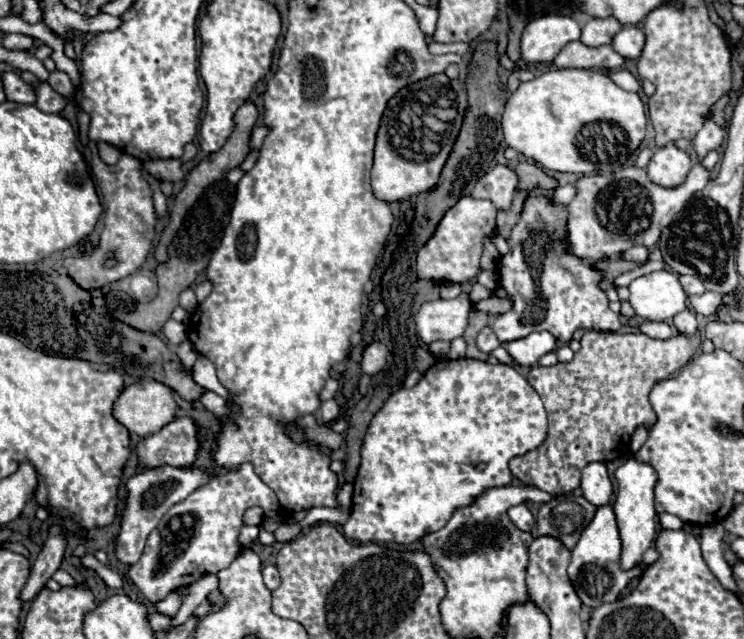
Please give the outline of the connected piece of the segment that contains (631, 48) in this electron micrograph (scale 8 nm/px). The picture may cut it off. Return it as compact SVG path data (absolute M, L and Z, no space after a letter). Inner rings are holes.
M622 27L612 41L612 47L616 53L620 53L624 59L638 59L644 49L644 31L640 27Z

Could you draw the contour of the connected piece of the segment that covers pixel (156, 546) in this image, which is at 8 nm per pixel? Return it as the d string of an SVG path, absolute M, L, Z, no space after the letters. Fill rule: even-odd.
M242 463L240 469L236 469L236 471L224 471L224 473L216 475L204 487L198 487L184 501L176 503L160 519L158 527L148 535L146 549L144 549L140 561L130 565L128 577L140 589L140 593L144 597L166 597L168 593L172 593L178 587L192 585L194 581L198 581L206 573L216 573L216 571L228 567L232 563L232 559L236 559L236 555L240 551L238 535L240 535L240 529L242 529L242 517L244 517L244 511L248 507L252 507L252 505L260 505L262 509L266 509L264 513L268 517L274 517L274 515L282 513L276 493L254 473L252 463Z

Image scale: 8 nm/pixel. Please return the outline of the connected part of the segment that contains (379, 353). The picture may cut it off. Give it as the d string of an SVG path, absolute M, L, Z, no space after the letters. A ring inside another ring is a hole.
M380 341L370 343L362 353L362 363L360 363L362 371L368 375L380 373L386 365L386 353L388 353L388 349L384 343L380 343Z

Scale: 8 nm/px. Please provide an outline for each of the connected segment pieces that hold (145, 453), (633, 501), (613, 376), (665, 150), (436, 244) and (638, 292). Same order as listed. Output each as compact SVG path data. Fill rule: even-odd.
M190 417L174 419L172 423L162 427L158 433L154 433L138 443L138 457L146 467L158 467L164 463L176 465L176 467L192 465L196 461L198 451L200 451L200 443L196 439L196 433L198 433L198 425L194 419L190 419Z
M630 453L628 461L616 469L616 481L618 481L618 493L614 501L614 513L620 529L622 539L622 559L620 565L624 569L634 567L642 561L642 555L648 547L652 547L652 541L656 539L656 509L654 509L654 485L658 481L656 469L648 463L642 463L636 459L634 453Z
M586 331L580 339L582 347L570 363L556 363L552 367L534 365L528 373L528 383L536 389L548 411L548 437L546 441L522 455L512 459L510 469L524 485L538 487L550 495L564 495L580 487L580 471L592 461L614 461L630 453L630 437L636 427L652 427L656 413L648 401L650 389L656 381L668 379L682 369L700 347L700 333L686 337L676 335L666 341L646 337L644 333L610 333L610 331Z
M666 145L656 149L648 163L648 179L660 187L678 187L686 181L692 161L686 151L680 151L676 145Z
M462 197L454 207L450 207L432 237L416 255L416 275L418 279L428 279L436 283L464 283L480 273L480 257L484 251L484 237L496 225L496 205L488 199Z
M652 271L630 283L634 311L650 321L668 321L688 307L688 295L674 271Z

